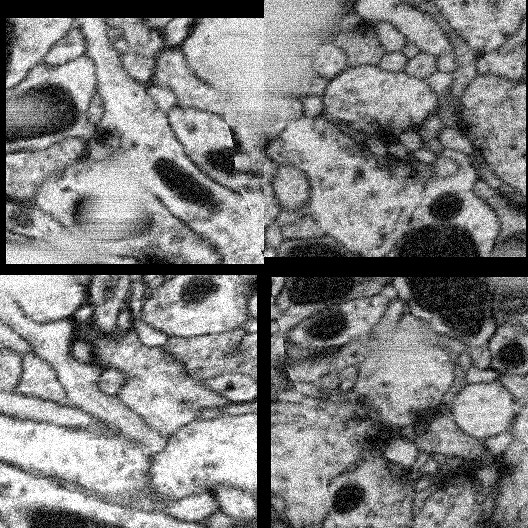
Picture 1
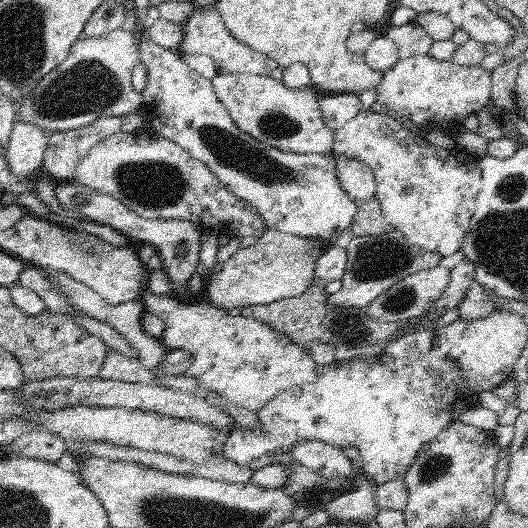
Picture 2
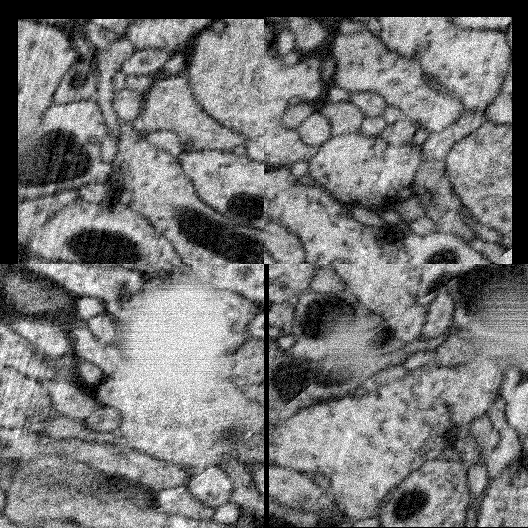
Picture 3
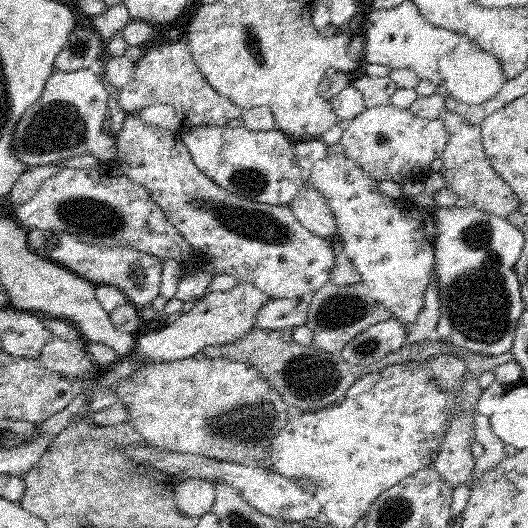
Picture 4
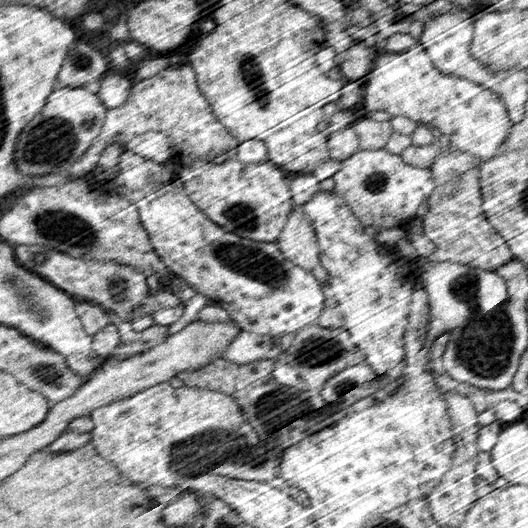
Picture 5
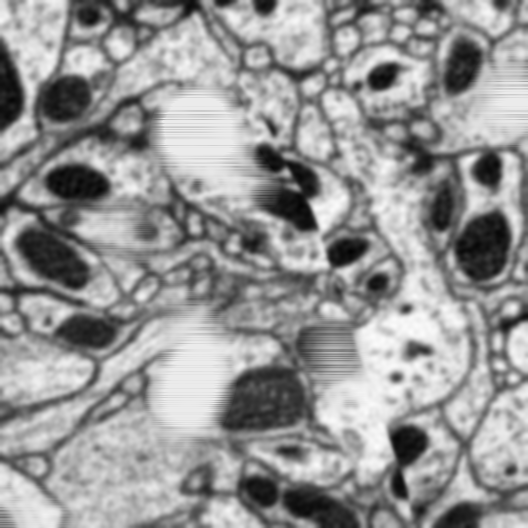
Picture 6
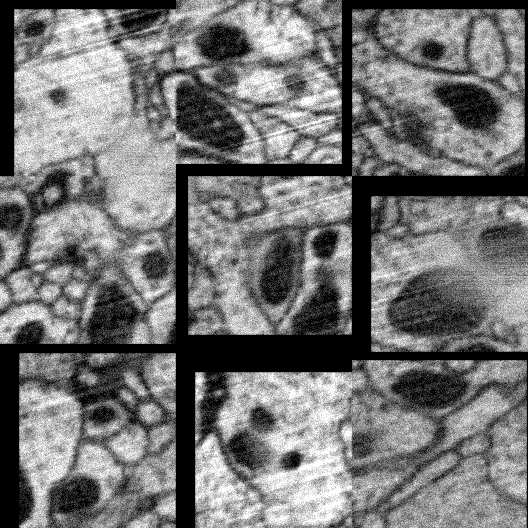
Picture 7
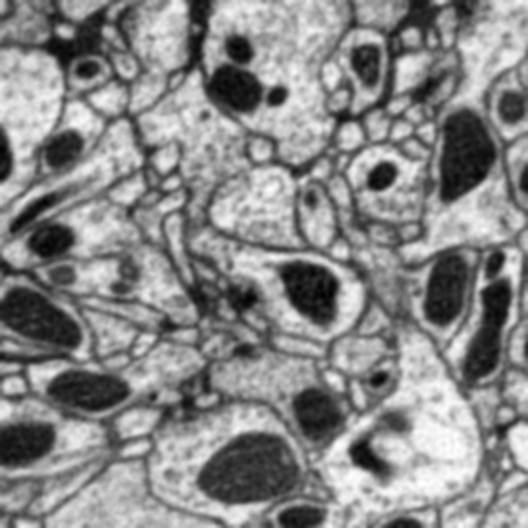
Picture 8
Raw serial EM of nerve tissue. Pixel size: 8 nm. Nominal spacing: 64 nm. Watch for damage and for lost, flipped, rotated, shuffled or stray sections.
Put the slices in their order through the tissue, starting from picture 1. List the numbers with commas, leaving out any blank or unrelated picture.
1, 2, 3, 4, 5, 6, 7, 8

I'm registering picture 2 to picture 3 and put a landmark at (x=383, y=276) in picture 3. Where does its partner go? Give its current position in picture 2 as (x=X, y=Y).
(x=435, y=218)

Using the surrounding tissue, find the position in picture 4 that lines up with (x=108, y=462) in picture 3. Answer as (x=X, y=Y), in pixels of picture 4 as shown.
(x=123, y=452)

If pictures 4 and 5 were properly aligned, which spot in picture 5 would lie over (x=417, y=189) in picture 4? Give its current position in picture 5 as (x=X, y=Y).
(x=403, y=235)

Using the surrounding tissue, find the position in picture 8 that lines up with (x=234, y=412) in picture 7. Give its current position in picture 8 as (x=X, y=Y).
(x=215, y=49)

